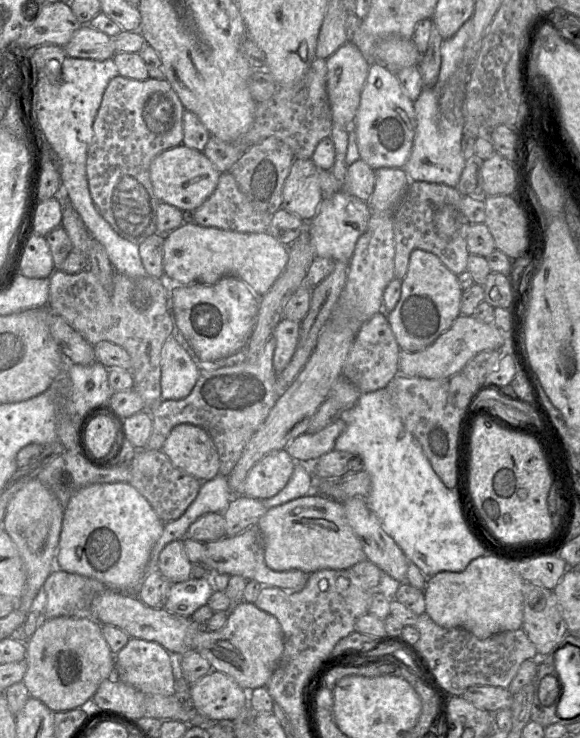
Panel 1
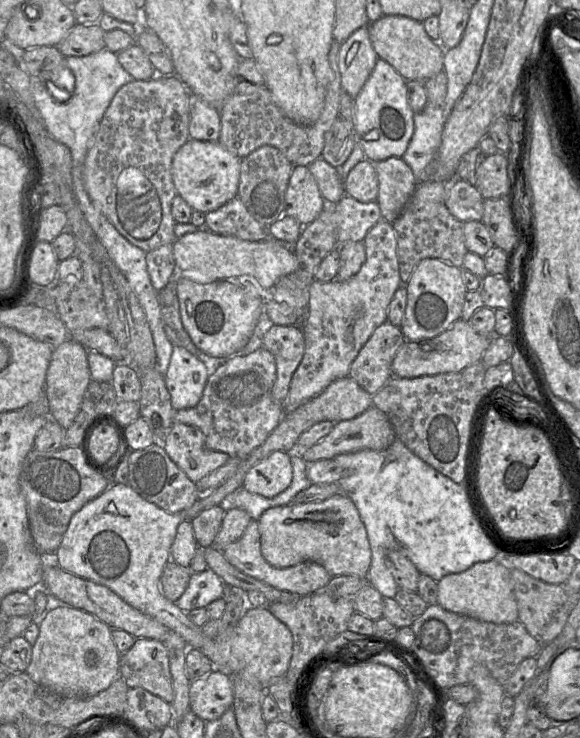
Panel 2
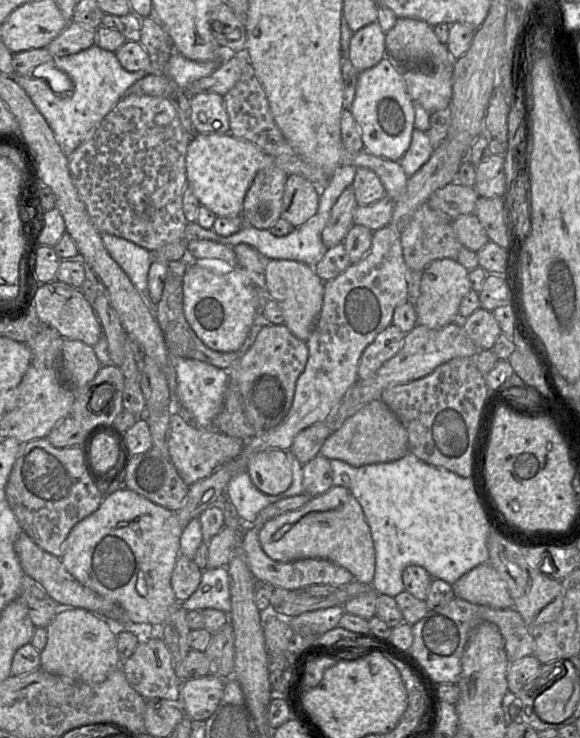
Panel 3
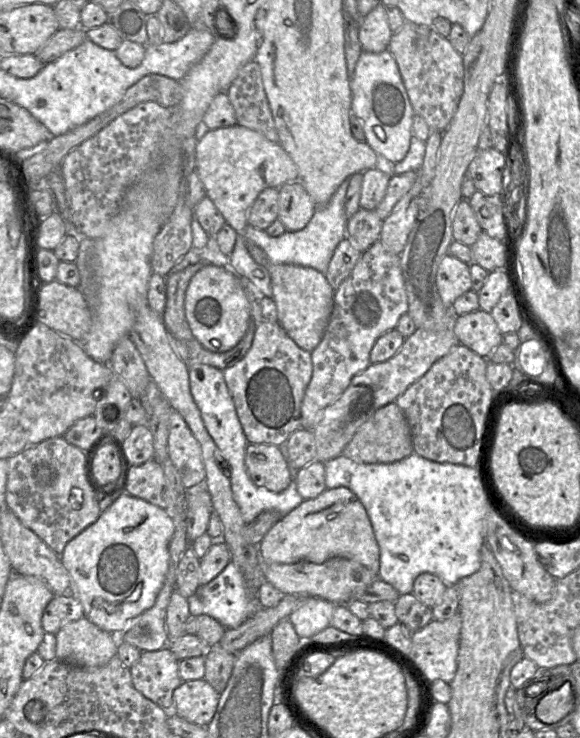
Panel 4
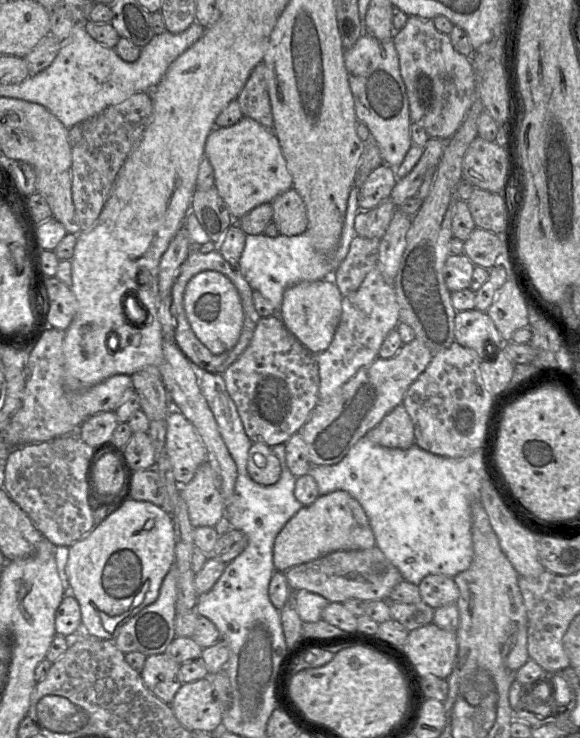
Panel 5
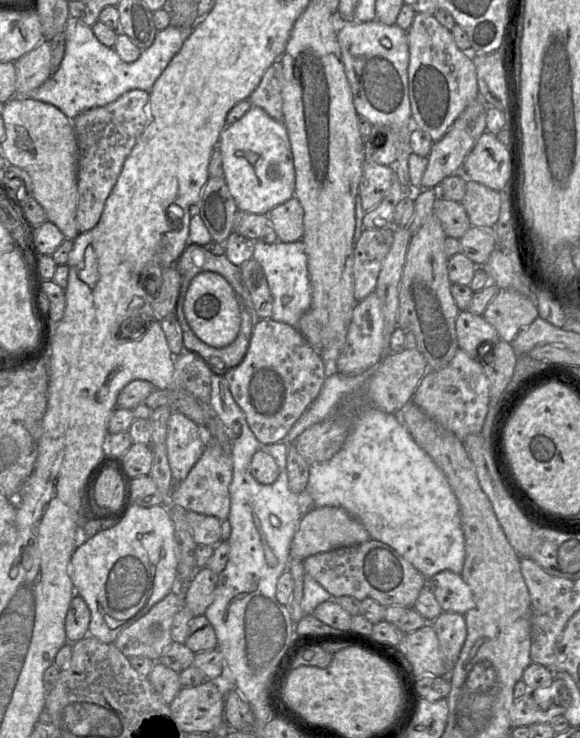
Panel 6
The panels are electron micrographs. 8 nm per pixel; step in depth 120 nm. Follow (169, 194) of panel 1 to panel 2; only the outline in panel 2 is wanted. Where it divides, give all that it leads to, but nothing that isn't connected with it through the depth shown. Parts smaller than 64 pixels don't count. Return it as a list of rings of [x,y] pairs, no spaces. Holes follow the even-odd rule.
[[[189,139],[175,154],[172,178],[177,190],[193,210],[208,213],[238,196],[241,159],[219,142]]]

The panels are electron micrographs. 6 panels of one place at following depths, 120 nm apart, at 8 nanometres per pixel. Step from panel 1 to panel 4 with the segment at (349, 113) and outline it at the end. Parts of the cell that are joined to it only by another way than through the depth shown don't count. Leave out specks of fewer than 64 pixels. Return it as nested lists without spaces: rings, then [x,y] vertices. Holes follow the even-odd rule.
[[[381,3],[363,17],[360,22],[358,36],[362,51],[381,53],[388,50],[392,35],[386,7]]]

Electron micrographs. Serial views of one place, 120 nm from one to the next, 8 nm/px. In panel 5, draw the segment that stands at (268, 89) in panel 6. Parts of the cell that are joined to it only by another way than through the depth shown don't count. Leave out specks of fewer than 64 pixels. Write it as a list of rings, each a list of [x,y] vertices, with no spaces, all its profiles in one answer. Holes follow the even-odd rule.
[[[263,63],[255,66],[236,100],[244,117],[251,118],[266,128],[273,129],[273,114],[265,71],[266,67]]]

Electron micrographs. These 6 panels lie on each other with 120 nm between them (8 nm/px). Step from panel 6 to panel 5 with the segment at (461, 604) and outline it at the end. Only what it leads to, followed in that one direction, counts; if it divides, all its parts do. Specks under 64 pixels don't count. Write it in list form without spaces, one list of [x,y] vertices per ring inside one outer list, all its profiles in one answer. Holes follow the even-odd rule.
[[[428,575],[418,585],[422,602],[433,609],[456,604],[459,589],[453,578],[445,575]]]

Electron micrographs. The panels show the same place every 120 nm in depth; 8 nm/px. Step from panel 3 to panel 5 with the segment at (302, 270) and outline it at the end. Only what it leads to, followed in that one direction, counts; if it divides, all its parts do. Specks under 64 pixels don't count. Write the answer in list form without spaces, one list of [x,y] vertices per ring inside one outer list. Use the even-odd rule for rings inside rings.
[[[331,278],[304,281],[288,287],[277,314],[287,330],[313,355],[325,351],[331,344],[342,315],[342,298]]]

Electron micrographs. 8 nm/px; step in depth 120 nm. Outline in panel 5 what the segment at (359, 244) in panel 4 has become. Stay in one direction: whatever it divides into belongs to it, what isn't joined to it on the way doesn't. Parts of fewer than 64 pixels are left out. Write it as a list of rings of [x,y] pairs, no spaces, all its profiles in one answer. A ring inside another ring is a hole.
[[[388,198],[370,210],[360,210],[354,221],[357,235],[381,239],[396,209],[394,202]]]

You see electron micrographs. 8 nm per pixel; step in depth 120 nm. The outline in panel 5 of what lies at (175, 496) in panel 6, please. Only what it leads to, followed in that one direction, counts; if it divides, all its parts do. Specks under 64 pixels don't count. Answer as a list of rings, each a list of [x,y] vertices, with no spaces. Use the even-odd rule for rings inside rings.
[[[208,462],[200,466],[188,484],[180,485],[180,497],[187,504],[189,519],[194,528],[215,527],[225,515],[219,477]]]

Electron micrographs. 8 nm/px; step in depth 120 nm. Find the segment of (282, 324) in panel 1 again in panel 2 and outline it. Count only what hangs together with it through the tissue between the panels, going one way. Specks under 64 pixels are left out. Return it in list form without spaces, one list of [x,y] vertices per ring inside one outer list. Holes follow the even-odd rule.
[[[268,324],[263,336],[263,347],[274,356],[276,363],[272,395],[283,403],[288,396],[293,374],[303,358],[303,330],[299,325]]]

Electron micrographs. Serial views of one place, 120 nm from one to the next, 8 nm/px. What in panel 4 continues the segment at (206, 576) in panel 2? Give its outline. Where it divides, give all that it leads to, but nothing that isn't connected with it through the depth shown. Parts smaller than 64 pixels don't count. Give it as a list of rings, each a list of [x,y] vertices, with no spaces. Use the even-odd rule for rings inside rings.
[[[232,561],[218,576],[204,585],[200,585],[194,595],[187,598],[189,612],[193,616],[207,614],[219,621],[226,629],[240,626],[250,618],[258,608],[257,595],[251,592],[241,569]]]

